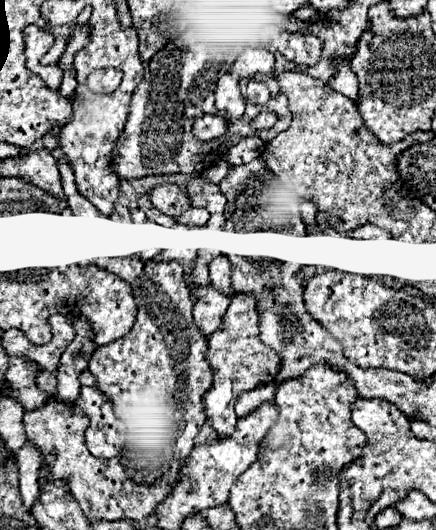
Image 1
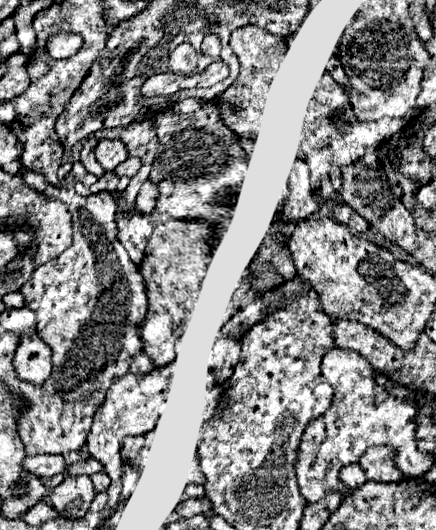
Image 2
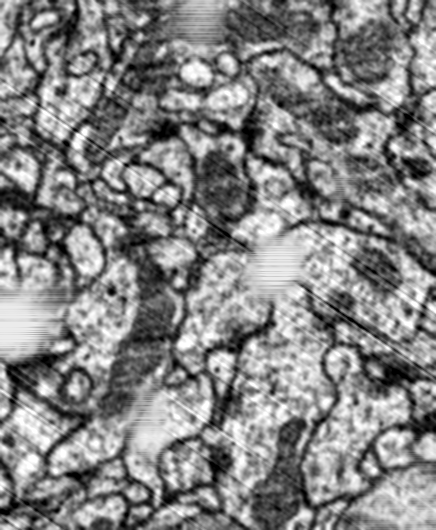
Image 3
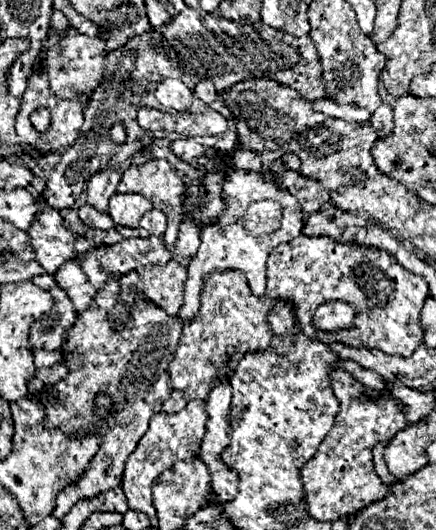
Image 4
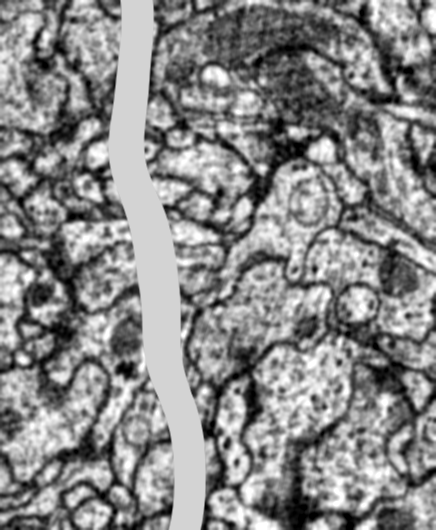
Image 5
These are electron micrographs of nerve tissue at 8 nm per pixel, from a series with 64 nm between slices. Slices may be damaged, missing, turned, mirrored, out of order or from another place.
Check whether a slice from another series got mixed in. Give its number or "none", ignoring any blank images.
none

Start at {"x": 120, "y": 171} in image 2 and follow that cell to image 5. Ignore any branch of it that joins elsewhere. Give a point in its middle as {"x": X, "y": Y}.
{"x": 196, "y": 206}

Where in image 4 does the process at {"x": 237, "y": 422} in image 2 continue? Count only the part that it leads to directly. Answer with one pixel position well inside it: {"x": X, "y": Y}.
{"x": 283, "y": 405}

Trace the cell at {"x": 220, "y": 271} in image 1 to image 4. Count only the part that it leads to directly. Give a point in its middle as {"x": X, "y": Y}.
{"x": 190, "y": 234}

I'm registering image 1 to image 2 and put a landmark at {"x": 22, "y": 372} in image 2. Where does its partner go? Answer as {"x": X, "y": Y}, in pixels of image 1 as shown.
{"x": 95, "y": 446}

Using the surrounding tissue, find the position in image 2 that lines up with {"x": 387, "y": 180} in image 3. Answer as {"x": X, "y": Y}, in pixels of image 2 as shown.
{"x": 387, "y": 192}

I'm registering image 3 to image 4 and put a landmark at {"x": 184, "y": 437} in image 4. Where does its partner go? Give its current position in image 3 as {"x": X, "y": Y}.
{"x": 190, "y": 414}

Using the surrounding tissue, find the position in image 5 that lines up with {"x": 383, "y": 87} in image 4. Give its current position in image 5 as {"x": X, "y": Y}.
{"x": 432, "y": 81}

